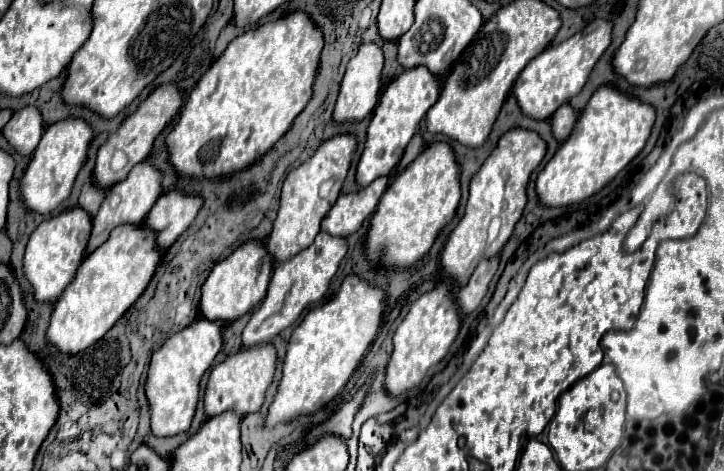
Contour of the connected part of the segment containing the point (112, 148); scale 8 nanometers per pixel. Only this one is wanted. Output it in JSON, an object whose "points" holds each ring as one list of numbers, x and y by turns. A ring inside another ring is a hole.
{"points":[[160,85,158,89,154,89,154,91,140,103,140,107,138,107,132,115,128,115,128,117,122,121,122,125,116,129,116,133,112,133,112,135,100,145,98,155,96,155,94,173,92,173,94,183,96,183,100,189,108,189,108,187,112,187,114,183,122,181,134,165,142,163,142,161,148,157,156,135,160,135,160,131,172,121,172,117,180,111,180,107,182,107,182,95,180,95,178,89,174,89,174,85],[118,151,126,155,126,163,124,163,124,167,122,167,120,171,114,171,114,169,112,169,112,159,114,159,114,155,116,155]]}

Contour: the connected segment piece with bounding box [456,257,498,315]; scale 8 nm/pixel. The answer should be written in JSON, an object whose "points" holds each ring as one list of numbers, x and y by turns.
{"points":[[492,257,492,259,482,261,482,263,476,267,474,275,470,277,468,285,462,287,462,289,456,293,458,307,460,307,460,311,462,311,464,315,472,313,472,311,480,305,480,301,484,299,484,295,486,295,486,291,488,291,488,285,490,285,490,279,494,277,496,269,498,269,498,257]]}

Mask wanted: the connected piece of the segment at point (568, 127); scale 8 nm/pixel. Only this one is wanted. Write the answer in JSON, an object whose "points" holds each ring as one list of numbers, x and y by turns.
{"points":[[570,105,558,107,552,115,552,135,558,141,564,141,570,135,574,123,576,123,576,111]]}

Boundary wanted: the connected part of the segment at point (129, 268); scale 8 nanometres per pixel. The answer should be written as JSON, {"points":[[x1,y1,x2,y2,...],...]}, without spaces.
{"points":[[120,225,118,229,114,229,106,243,102,243,96,251,84,257,74,281,58,297,60,303,56,301,52,319,46,331,48,341,54,347,58,347,62,353,78,353,90,347,92,343,96,343,124,315,124,311,128,311,134,305,134,301,144,293,148,281,156,273,158,263,160,263,160,251,154,245,154,233,150,233,150,229,144,229,142,225]]}

